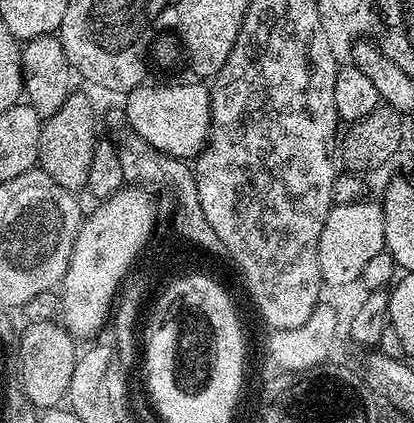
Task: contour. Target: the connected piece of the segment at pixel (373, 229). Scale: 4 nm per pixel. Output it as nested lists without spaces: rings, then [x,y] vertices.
[[[363,199],[335,204],[327,215],[318,241],[318,265],[321,280],[330,286],[343,285],[360,278],[369,260],[384,251],[385,230],[379,202]]]

